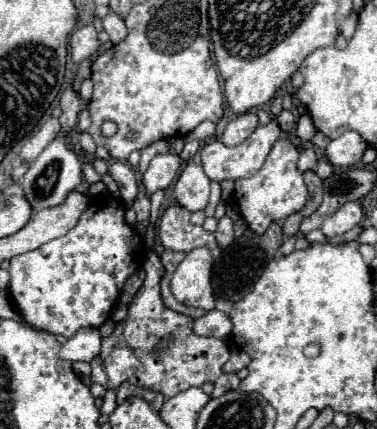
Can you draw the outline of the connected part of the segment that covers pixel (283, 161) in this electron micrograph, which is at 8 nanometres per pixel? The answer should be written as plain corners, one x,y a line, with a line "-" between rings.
282,138
272,146
272,150
258,174
234,182
234,198
238,202
240,214
246,220
246,224
252,228
254,234
258,234
258,236
264,234
272,222
280,222
280,220
288,218
290,214
300,212
300,208
304,208
308,190
302,180
302,172
298,172
298,168
296,168
296,162
298,162
296,146
290,140

